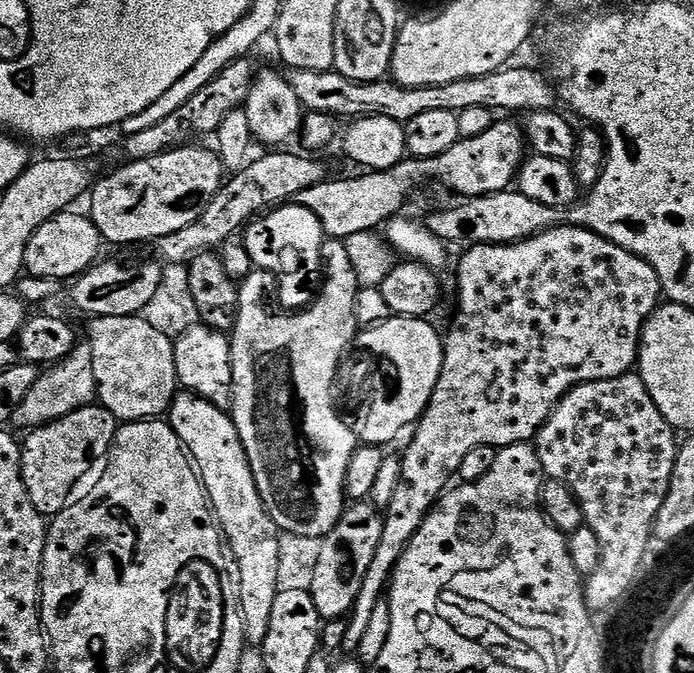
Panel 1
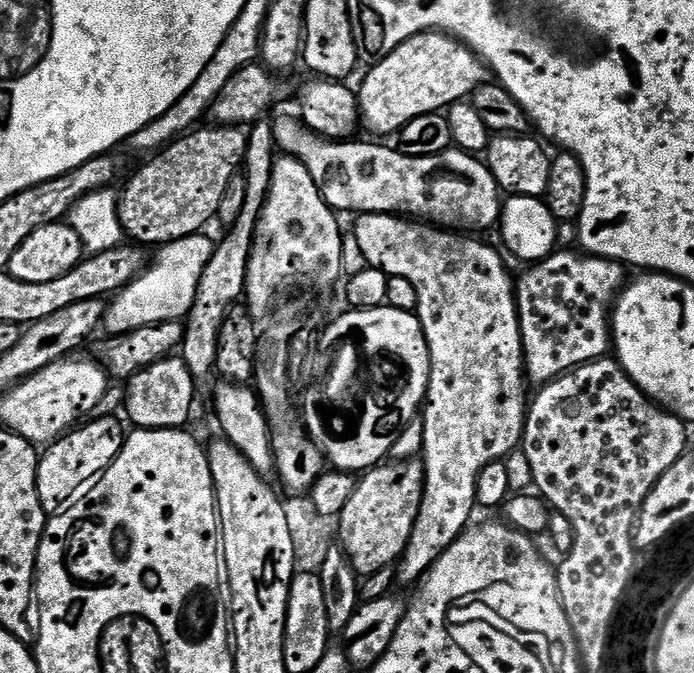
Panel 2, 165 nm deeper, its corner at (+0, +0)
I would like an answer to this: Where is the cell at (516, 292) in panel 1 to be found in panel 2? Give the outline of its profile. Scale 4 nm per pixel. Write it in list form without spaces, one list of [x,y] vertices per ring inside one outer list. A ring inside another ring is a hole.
[[[561,250],[553,251],[551,256],[547,256],[545,260],[533,263],[529,272],[524,272],[515,281],[514,287],[516,290],[516,309],[518,310],[518,318],[520,319],[520,333],[522,334],[522,346],[524,347],[524,370],[527,379],[533,385],[543,386],[549,384],[552,380],[556,380],[565,372],[571,372],[574,368],[580,368],[583,364],[590,364],[593,360],[599,360],[607,357],[612,344],[612,333],[610,331],[610,313],[615,305],[617,296],[620,295],[625,287],[626,279],[624,280],[625,265],[618,260],[603,260],[601,256],[589,256],[576,252],[560,252]]]

